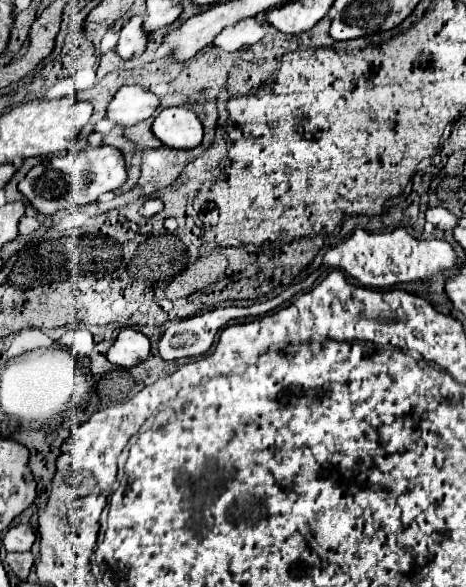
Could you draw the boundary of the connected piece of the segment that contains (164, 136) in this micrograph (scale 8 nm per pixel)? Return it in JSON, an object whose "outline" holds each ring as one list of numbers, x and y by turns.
{"outline":[[185,107,163,109,153,121,153,133,165,145,175,149,197,147,203,139,203,125,199,117]]}

